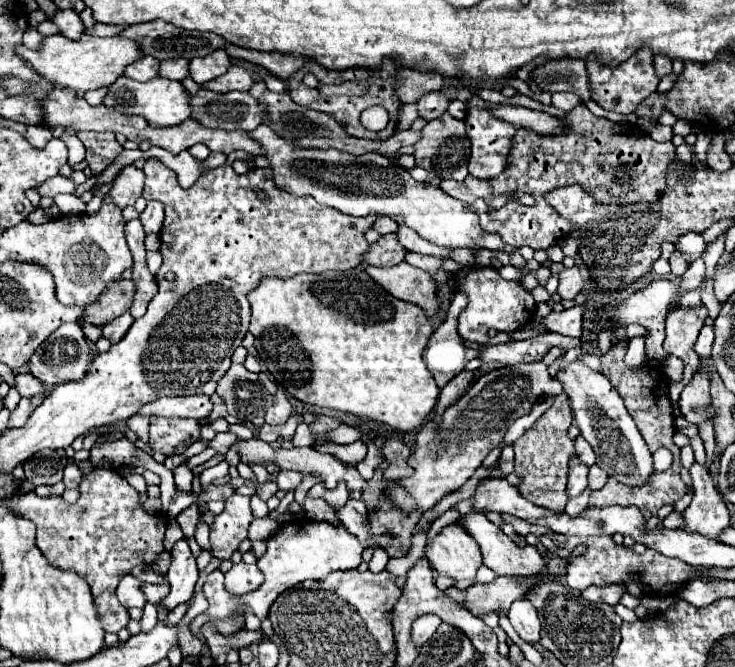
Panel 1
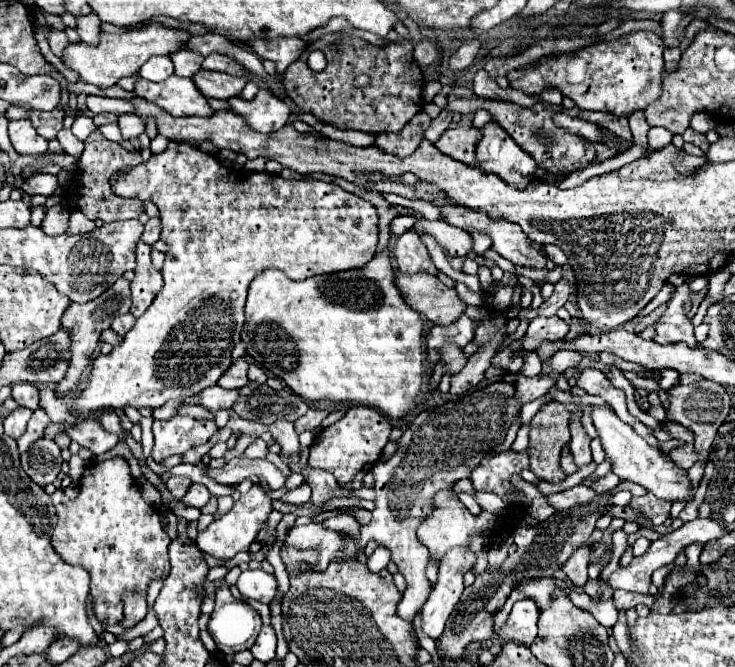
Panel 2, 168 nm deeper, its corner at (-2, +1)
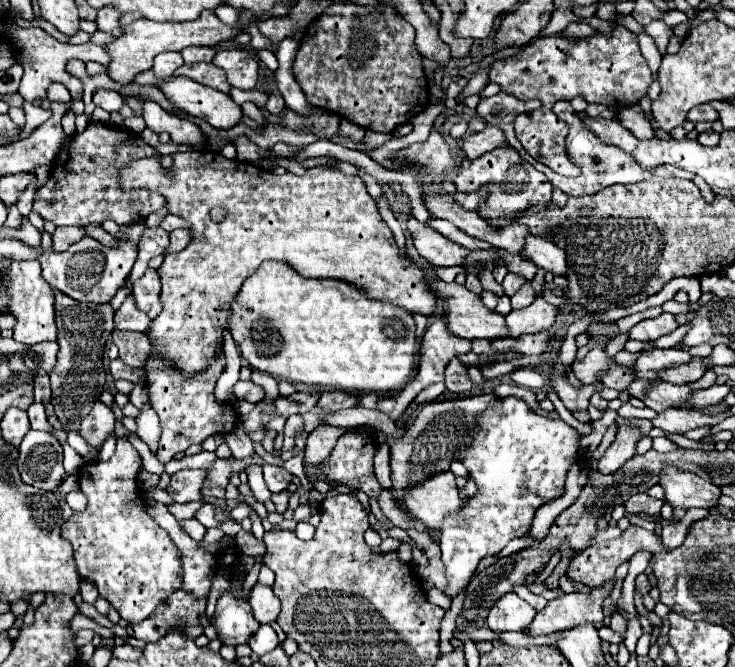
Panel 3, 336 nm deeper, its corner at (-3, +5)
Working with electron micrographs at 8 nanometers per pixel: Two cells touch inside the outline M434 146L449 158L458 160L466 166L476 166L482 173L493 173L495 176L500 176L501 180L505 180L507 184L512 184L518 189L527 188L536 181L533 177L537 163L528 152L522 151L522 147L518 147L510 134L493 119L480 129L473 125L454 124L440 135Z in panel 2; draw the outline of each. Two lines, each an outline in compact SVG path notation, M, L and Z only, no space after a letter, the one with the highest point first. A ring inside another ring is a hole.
M491 122L482 126L480 141L475 150L478 169L482 173L500 176L507 184L524 189L535 183L534 171L537 163L528 152L518 147L510 134L500 124Z
M458 123L445 130L435 141L434 146L449 158L458 160L458 162L466 164L466 166L475 167L477 165L475 150L480 137L478 128L473 125L467 126Z

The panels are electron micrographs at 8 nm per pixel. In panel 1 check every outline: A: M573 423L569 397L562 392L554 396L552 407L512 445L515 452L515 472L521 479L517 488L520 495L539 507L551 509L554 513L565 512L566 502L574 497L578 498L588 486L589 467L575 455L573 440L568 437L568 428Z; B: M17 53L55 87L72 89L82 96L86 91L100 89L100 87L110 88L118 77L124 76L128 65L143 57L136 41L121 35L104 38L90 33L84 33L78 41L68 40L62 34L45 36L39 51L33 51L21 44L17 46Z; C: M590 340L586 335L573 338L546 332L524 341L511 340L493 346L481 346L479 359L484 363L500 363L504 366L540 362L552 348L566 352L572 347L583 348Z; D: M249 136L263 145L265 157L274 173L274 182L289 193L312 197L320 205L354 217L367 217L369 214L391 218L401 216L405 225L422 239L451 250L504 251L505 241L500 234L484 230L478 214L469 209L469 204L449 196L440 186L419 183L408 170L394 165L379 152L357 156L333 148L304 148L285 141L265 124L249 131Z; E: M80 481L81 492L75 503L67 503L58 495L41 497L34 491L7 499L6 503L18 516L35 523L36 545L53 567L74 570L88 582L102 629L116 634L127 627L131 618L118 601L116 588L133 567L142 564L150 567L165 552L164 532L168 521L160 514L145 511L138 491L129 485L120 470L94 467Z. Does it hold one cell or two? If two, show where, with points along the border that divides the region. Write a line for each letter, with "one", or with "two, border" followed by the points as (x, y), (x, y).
A: two, border (574, 453), (568, 461), (566, 494), (569, 498)
B: one
C: one
D: one
E: one

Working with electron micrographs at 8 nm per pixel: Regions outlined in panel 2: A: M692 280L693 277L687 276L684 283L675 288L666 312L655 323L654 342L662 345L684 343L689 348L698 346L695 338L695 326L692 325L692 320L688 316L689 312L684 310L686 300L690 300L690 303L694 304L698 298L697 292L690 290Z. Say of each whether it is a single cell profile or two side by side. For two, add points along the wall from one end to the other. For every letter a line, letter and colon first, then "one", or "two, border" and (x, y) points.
A: one

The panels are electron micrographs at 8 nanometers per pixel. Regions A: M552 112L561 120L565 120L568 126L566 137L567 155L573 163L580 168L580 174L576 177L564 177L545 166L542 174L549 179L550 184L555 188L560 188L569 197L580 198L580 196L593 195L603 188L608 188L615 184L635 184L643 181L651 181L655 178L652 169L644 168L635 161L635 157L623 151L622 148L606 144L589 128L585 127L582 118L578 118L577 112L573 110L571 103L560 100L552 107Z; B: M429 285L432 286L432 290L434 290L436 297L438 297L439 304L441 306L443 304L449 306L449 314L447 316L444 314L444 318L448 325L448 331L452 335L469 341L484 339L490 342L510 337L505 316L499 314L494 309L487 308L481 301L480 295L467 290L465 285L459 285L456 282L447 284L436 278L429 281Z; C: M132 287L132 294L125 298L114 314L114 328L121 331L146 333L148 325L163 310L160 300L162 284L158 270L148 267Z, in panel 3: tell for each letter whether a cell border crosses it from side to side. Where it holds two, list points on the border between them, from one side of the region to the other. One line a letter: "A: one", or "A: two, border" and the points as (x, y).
A: one
B: one
C: two, border (132, 294), (136, 305), (151, 321)

